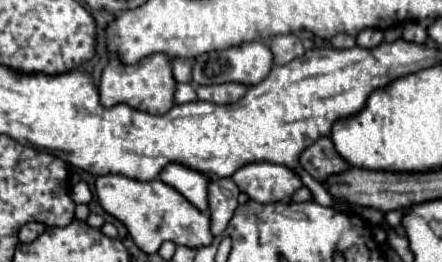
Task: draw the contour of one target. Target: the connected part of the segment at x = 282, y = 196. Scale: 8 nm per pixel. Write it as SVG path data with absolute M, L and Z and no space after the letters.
M269 161L247 163L237 169L231 179L237 183L241 193L249 195L257 203L287 203L291 195L303 187L301 177L287 165Z

